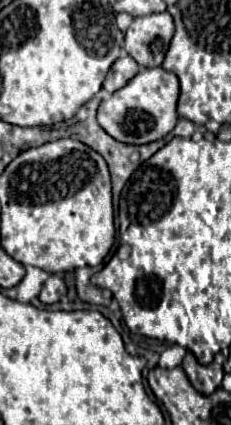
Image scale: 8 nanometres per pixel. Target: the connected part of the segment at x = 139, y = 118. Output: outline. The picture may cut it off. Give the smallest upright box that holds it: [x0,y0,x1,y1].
[98,67,180,145]

